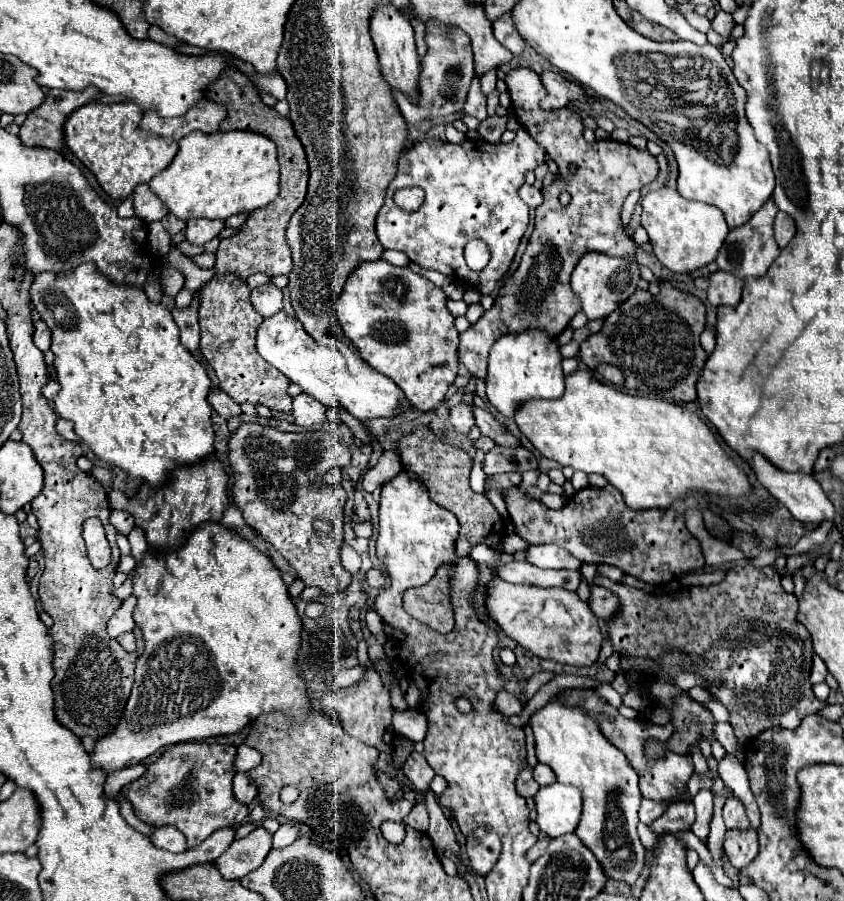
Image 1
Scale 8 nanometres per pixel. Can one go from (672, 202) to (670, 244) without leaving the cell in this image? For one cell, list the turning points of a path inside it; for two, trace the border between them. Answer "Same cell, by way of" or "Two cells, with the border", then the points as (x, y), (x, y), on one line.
Same cell, by way of (662, 217)

